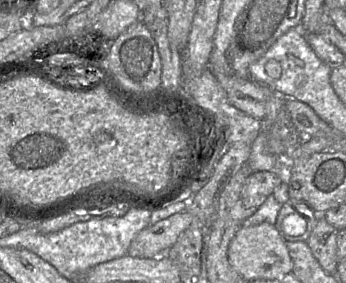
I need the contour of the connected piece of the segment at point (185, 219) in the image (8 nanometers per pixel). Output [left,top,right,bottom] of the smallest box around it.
[128,212,193,258]

